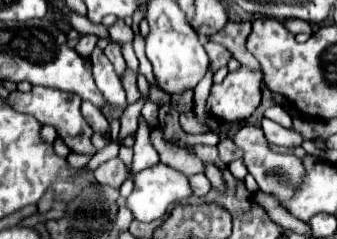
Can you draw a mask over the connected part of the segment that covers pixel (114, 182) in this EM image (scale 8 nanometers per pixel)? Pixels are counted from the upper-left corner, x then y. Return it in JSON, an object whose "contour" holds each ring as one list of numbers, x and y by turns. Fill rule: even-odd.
{"contour":[[112,158,108,162,104,162,98,170,94,170,94,178,100,184,108,184,108,186,116,186,120,188,120,184,130,176,126,164,120,158]]}

